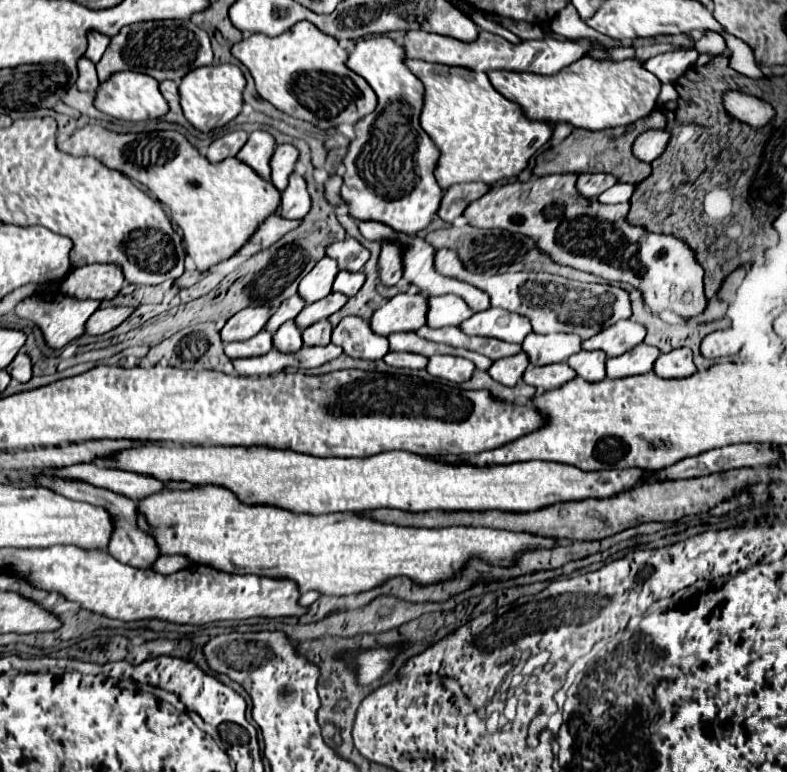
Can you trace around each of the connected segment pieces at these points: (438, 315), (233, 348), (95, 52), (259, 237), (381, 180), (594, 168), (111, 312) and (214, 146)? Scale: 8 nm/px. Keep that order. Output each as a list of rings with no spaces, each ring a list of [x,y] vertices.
[[[457,295],[429,297],[429,311],[427,311],[427,325],[429,327],[459,325],[461,321],[469,319],[471,315],[473,315],[473,311],[469,311],[465,301]]]
[[[261,331],[255,337],[241,343],[225,343],[225,355],[229,359],[257,357],[257,355],[269,353],[271,349],[273,349],[273,335],[269,331]]]
[[[91,31],[87,35],[87,39],[89,39],[89,47],[87,47],[85,57],[91,59],[93,63],[97,63],[101,59],[101,55],[105,53],[105,49],[107,49],[107,45],[109,45],[111,39],[105,37],[105,35],[101,35],[101,33],[95,33],[95,31]]]
[[[269,215],[265,219],[265,223],[261,223],[261,227],[257,227],[257,231],[241,247],[241,251],[237,251],[237,255],[251,257],[251,255],[271,247],[273,243],[277,243],[277,239],[281,239],[287,231],[295,229],[297,225],[299,225],[299,221],[289,221],[289,219],[283,219],[279,215]]]
[[[385,35],[359,39],[349,53],[349,69],[367,79],[379,103],[373,113],[355,123],[355,139],[349,141],[341,161],[341,199],[347,203],[353,219],[379,221],[397,233],[411,235],[429,225],[439,209],[443,191],[433,177],[439,157],[437,147],[419,127],[423,85],[403,61],[403,47]]]
[[[653,111],[649,117],[637,121],[635,129],[633,129],[633,125],[615,127],[615,129],[609,129],[609,131],[581,131],[581,129],[575,129],[557,147],[545,149],[537,157],[533,177],[555,175],[555,173],[575,173],[575,175],[581,175],[581,173],[611,173],[621,183],[637,185],[637,183],[645,181],[645,177],[651,175],[651,165],[633,157],[631,147],[633,147],[633,141],[649,129],[665,129],[665,115],[661,111]]]
[[[107,307],[107,309],[97,309],[95,315],[89,317],[85,333],[87,335],[103,335],[117,325],[121,325],[129,315],[133,313],[133,307]]]
[[[233,131],[233,133],[227,133],[219,139],[215,139],[211,145],[209,145],[209,151],[207,151],[207,159],[213,161],[213,163],[219,163],[227,157],[235,157],[237,151],[245,145],[247,141],[247,133],[245,131]]]

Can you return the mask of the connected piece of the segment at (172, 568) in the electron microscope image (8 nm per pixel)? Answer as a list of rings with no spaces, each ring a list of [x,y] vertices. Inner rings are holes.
[[[173,555],[173,557],[159,557],[157,565],[155,565],[155,571],[163,573],[163,575],[169,575],[169,573],[181,571],[185,567],[189,567],[189,559],[181,557],[181,555]]]

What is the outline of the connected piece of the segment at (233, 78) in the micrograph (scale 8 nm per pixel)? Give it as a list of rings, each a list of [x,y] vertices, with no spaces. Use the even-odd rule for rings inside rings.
[[[209,65],[187,73],[179,85],[185,119],[199,131],[213,131],[227,125],[241,113],[245,77],[237,65]]]

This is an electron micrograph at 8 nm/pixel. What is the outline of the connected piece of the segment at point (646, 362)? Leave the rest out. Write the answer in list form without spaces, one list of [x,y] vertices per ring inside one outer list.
[[[641,343],[621,357],[607,359],[607,377],[609,379],[621,379],[621,377],[649,373],[653,369],[653,363],[657,357],[659,357],[657,347]]]

